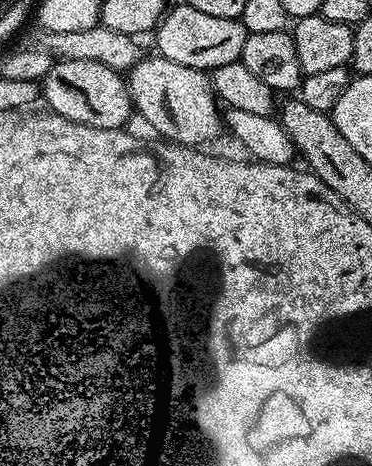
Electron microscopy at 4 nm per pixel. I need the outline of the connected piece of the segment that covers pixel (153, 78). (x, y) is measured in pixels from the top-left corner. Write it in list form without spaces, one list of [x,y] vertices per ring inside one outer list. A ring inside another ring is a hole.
[[[144,57],[139,63],[133,65],[131,71],[127,72],[126,82],[135,114],[146,117],[146,121],[154,125],[157,136],[161,140],[181,147],[196,147],[208,145],[204,143],[218,138],[220,131],[222,135],[222,115],[219,110],[216,112],[216,107],[218,108],[216,92],[212,90],[212,80],[205,72],[190,69],[186,65],[178,65],[169,59]]]

